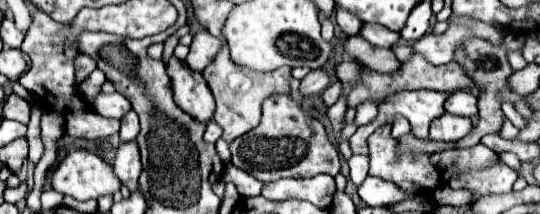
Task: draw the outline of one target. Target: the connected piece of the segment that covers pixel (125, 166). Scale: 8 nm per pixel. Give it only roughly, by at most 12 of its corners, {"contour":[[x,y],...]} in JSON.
{"contour":[[136,142],[118,146],[114,172],[130,192],[138,190],[142,162]]}

